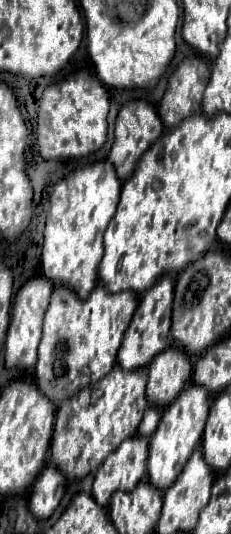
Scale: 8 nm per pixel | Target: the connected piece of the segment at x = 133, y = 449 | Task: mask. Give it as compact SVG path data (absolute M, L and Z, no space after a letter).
M134 434L134 438L124 440L116 454L110 454L100 470L94 474L92 498L100 506L108 506L108 500L114 490L132 490L138 480L146 474L148 458L148 436Z

